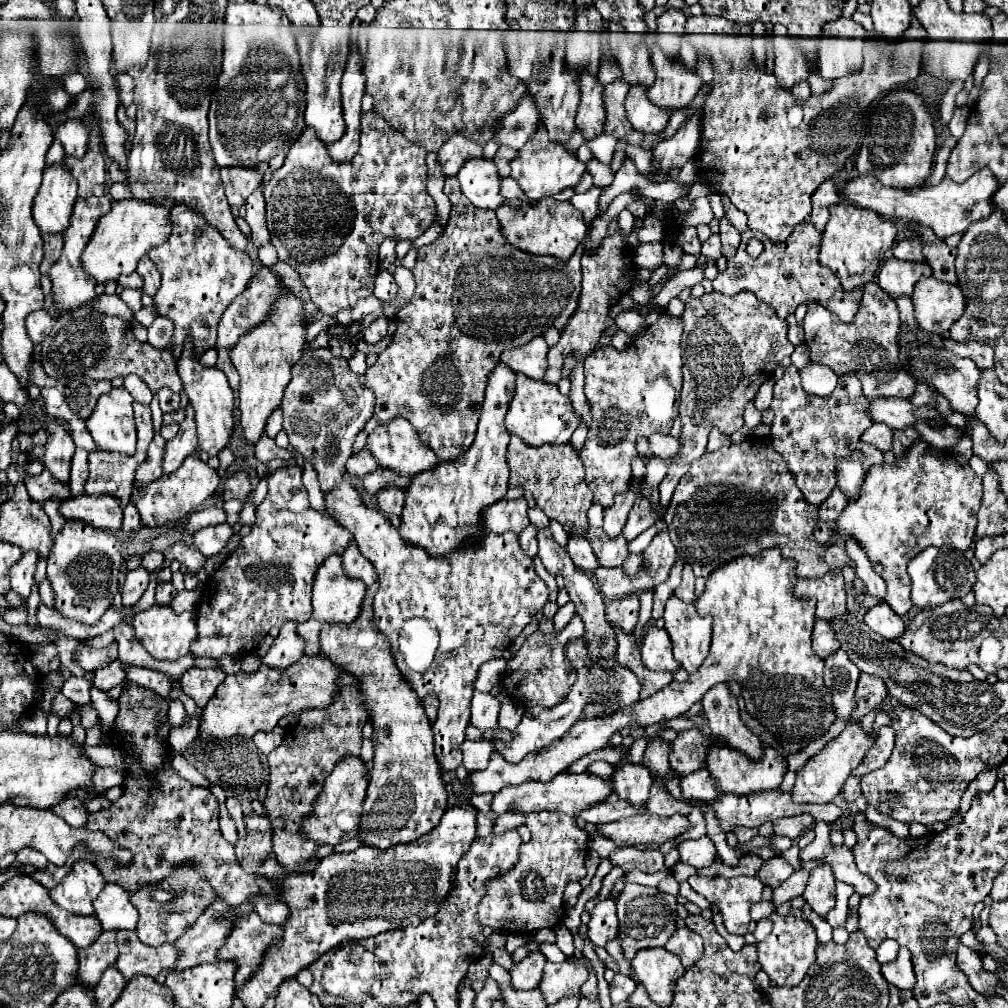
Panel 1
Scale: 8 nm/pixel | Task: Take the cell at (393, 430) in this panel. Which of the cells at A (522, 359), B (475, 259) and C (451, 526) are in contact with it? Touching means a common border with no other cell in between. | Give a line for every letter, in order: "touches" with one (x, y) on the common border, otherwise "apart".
A: apart
B: touches (416, 432)
C: touches (426, 469)

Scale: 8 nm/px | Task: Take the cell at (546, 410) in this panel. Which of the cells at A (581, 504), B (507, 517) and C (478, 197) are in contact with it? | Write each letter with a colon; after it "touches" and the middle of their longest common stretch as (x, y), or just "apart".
A: touches (538, 445)
B: apart
C: apart

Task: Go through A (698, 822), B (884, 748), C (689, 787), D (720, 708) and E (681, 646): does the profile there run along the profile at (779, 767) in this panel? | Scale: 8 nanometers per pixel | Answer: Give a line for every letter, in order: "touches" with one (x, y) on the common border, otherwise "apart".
A: apart
B: apart
C: touches (715, 779)
D: touches (746, 754)
E: apart

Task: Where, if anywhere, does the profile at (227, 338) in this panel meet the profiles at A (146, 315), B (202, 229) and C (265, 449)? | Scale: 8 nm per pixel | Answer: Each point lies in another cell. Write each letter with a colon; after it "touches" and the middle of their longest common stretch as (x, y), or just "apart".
A: apart
B: touches (229, 304)
C: apart

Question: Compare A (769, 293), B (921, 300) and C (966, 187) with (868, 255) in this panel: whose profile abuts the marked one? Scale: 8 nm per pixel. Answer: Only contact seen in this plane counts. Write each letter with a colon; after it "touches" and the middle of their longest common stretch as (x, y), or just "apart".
A: touches (831, 269)
B: apart
C: touches (869, 209)

